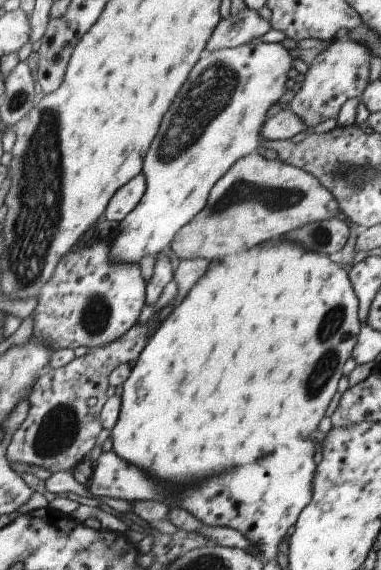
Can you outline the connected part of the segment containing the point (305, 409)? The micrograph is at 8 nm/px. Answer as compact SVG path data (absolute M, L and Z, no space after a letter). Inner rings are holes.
M265 243L251 251L239 251L235 255L224 256L219 263L208 269L205 275L191 287L191 291L185 295L173 311L161 322L155 333L149 338L147 345L132 364L131 373L123 383L122 401L119 417L112 429L113 451L125 459L127 463L133 463L135 467L141 467L149 477L163 481L163 485L171 487L173 491L189 489L205 479L211 479L215 475L221 475L225 471L233 471L239 467L239 451L247 439L251 439L251 451L259 447L259 455L271 455L279 449L283 435L311 435L321 423L325 413L330 407L331 400L337 392L337 384L343 376L343 365L352 357L352 351L357 343L361 327L358 318L358 299L355 295L351 280L344 267L331 261L327 253L307 251L305 247L297 243ZM257 431L265 433L263 439L255 437Z

